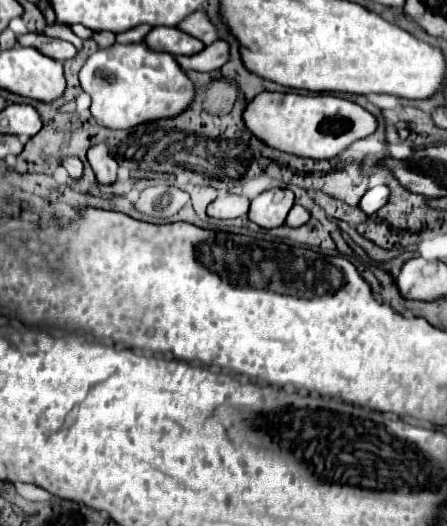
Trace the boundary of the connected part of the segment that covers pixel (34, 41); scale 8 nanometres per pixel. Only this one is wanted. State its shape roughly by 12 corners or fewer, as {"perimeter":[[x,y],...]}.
{"perimeter":[[46,34],[18,36],[20,46],[36,48],[52,60],[72,60],[76,48]]}

